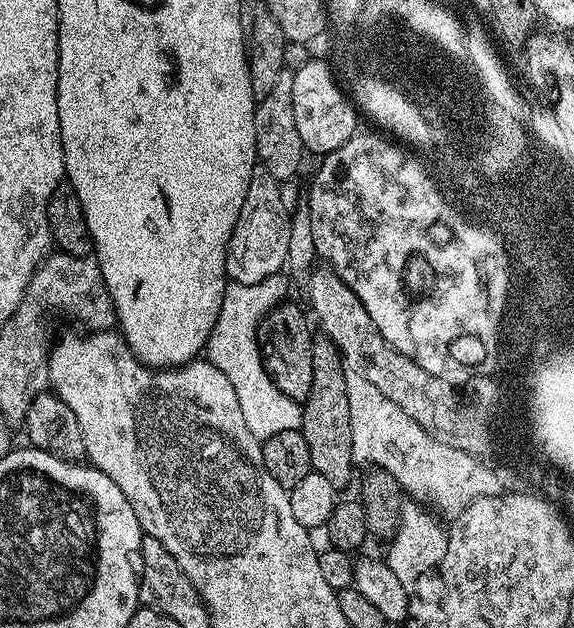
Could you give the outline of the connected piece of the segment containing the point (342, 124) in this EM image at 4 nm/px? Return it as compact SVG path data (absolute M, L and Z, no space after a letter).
M309 57L305 64L300 68L292 71L294 77L294 126L298 128L298 137L302 137L302 145L305 152L316 154L316 157L323 157L330 154L334 149L348 140L354 134L357 134L356 115L358 111L350 102L349 96L346 94L345 88L332 76L332 71L316 57Z

